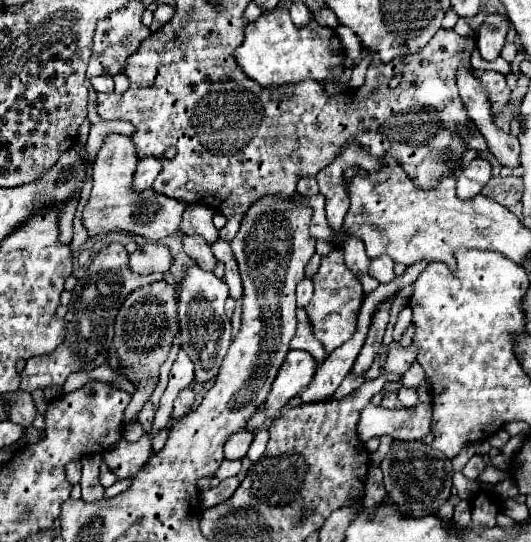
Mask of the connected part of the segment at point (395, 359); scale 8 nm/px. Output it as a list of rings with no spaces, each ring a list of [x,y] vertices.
[[[393,343],[389,347],[389,355],[385,359],[385,369],[403,375],[415,359],[417,359],[417,345],[415,343],[411,343],[407,349],[401,343]]]

